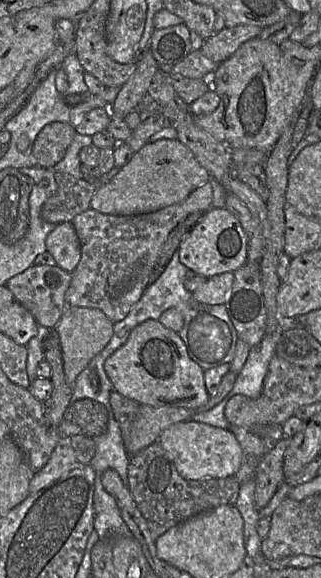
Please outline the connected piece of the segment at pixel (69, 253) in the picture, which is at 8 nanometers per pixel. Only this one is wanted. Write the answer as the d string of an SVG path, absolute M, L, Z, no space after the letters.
M71 222L56 225L46 238L46 248L57 266L68 273L74 271L81 257L81 248Z

